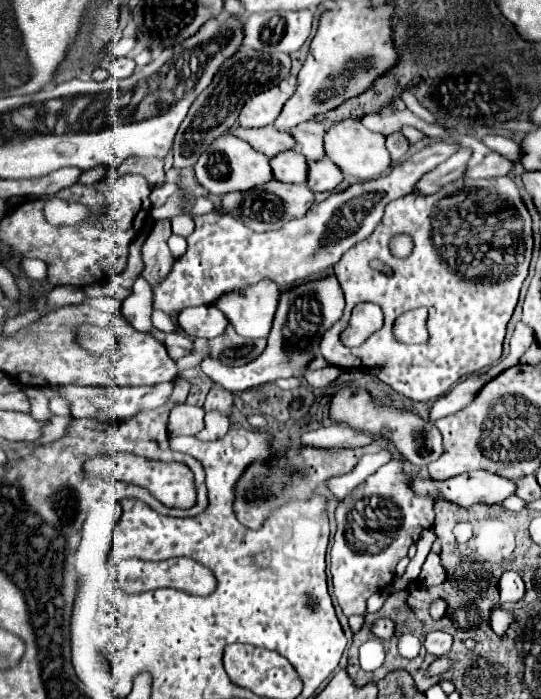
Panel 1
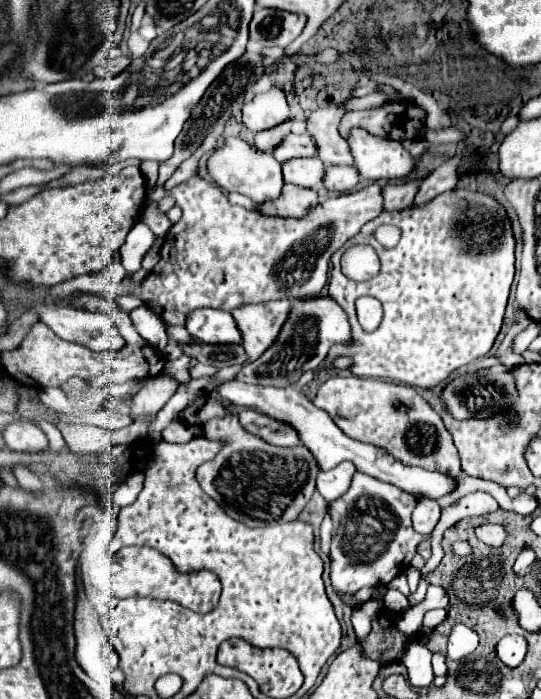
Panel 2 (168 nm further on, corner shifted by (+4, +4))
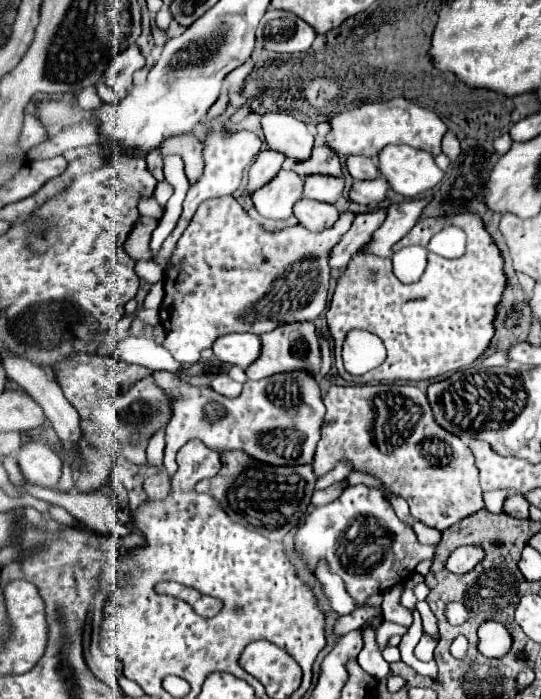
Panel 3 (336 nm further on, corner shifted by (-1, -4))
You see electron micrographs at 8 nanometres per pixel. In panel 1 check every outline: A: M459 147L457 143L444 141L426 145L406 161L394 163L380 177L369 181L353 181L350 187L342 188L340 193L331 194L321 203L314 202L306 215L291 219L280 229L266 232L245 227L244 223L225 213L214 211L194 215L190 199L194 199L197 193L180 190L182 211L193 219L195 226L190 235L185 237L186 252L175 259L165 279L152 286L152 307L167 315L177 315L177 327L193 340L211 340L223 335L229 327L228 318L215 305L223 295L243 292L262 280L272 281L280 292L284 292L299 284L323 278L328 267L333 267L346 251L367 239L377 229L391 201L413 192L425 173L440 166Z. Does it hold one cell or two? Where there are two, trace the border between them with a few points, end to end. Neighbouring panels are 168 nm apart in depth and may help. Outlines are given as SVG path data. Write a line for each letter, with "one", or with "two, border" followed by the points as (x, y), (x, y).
A: two, border (214, 304), (187, 306), (178, 315)

